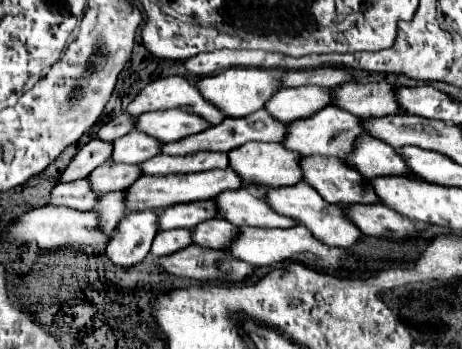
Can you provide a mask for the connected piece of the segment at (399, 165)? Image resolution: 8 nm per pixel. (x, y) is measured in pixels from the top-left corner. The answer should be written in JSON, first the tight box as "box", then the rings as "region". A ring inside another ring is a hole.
{"box":[346,134,414,178],"region":[[[366,134],[356,140],[354,152],[346,160],[354,164],[354,168],[366,178],[398,176],[398,174],[414,176],[414,172],[410,172],[410,166],[400,158],[400,154],[394,148]]]}

